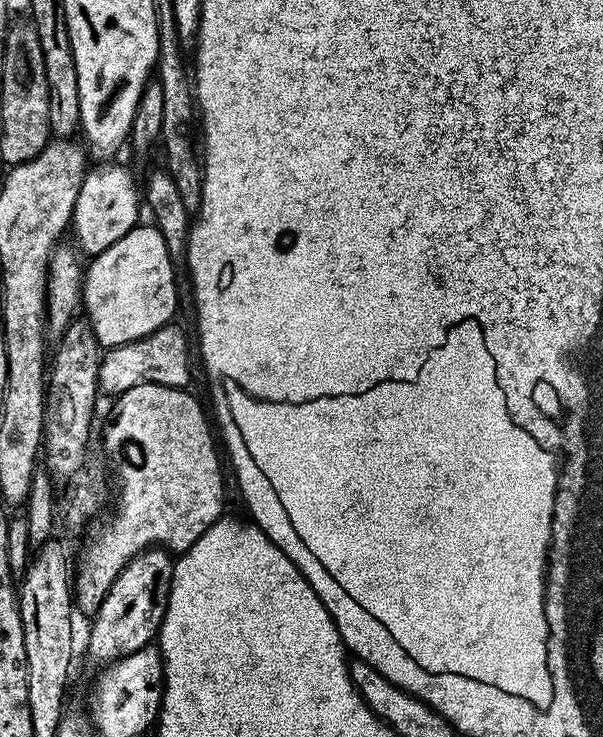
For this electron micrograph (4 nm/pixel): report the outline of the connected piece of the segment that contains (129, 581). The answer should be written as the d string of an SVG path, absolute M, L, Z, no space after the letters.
M154 547L140 552L119 572L118 578L111 584L106 598L103 599L99 610L92 618L94 622L88 636L88 656L92 661L100 663L100 666L107 666L122 657L136 653L155 641L159 635L161 623L165 618L166 606L169 602L174 564L173 555L167 549Z

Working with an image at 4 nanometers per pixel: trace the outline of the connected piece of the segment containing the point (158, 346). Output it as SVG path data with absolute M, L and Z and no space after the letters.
M169 322L161 326L158 330L154 330L149 336L144 336L140 340L132 340L129 344L120 344L117 348L107 349L100 357L100 386L99 391L104 394L110 394L106 392L113 392L113 394L119 394L130 390L130 386L142 386L143 384L161 384L162 386L170 386L171 388L183 388L187 389L188 379L192 376L192 360L194 364L194 356L188 353L188 336L182 329L176 325L176 322Z

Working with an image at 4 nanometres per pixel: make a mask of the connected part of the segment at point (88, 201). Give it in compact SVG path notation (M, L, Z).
M100 162L95 165L97 168L89 167L85 171L78 202L72 211L70 232L76 235L75 247L88 258L110 250L110 246L137 227L141 219L140 192L136 189L135 178L122 165L112 163L116 162Z

